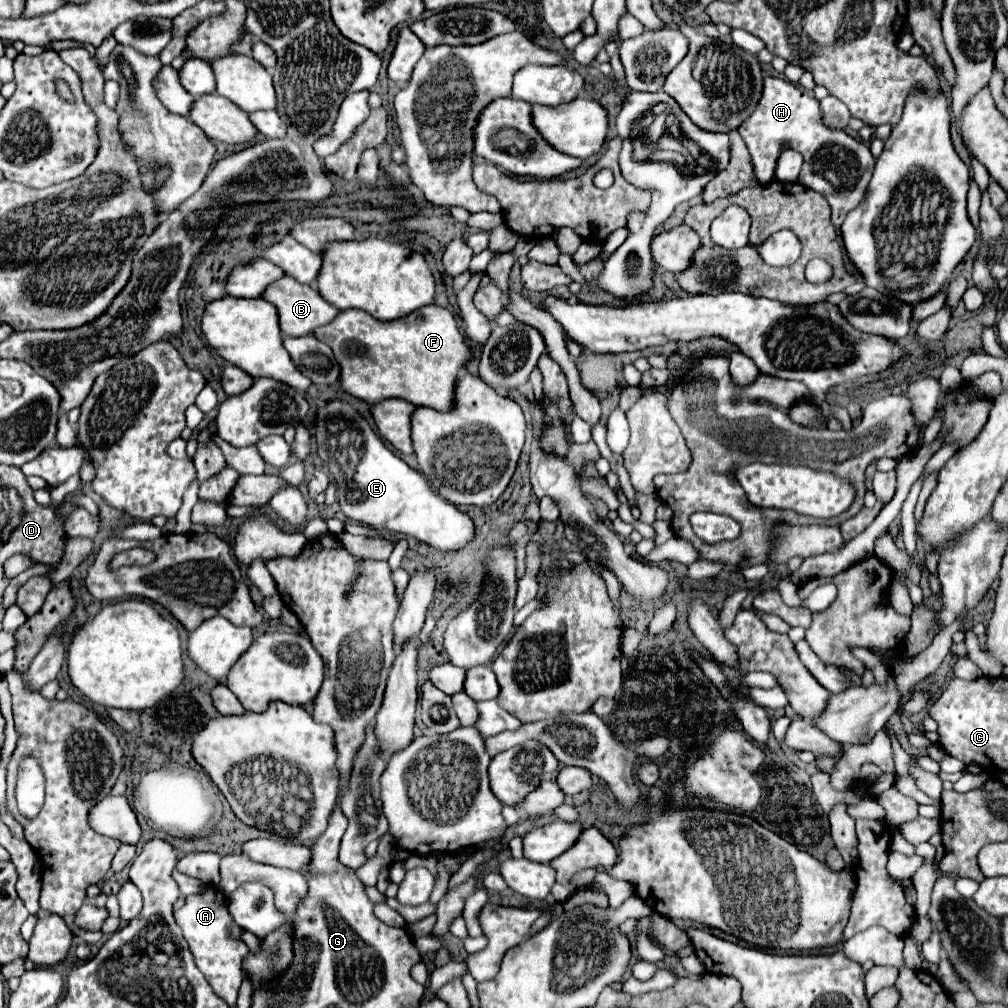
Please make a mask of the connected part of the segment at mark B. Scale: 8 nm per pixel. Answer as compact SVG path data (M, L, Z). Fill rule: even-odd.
M286 276L282 280L278 280L278 284L272 284L266 292L264 298L268 302L272 302L278 308L278 316L280 316L280 328L284 336L308 336L312 334L318 326L324 326L328 322L332 322L336 318L336 314L340 312L338 308L334 308L332 304L328 304L320 292L312 290L308 284L300 284L298 280Z

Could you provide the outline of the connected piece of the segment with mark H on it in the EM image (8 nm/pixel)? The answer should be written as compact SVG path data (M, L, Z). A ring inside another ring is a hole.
M766 76L758 108L754 110L754 116L750 116L750 120L738 128L738 132L750 150L758 182L762 184L768 184L773 179L778 144L782 140L790 140L790 148L804 156L804 166L800 172L802 184L826 196L832 206L832 222L836 228L842 226L846 214L864 198L876 162L870 154L870 148L842 130L826 128L822 124L818 100L812 98L808 90L802 90L784 78Z

